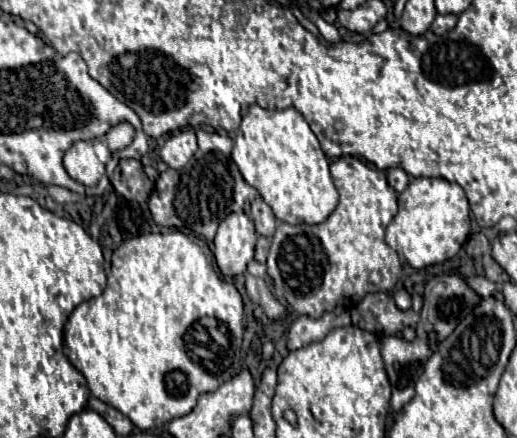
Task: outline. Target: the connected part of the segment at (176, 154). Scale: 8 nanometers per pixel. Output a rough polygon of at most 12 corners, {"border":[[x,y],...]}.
{"border":[[189,128],[169,136],[159,156],[169,168],[183,168],[197,150]]}

